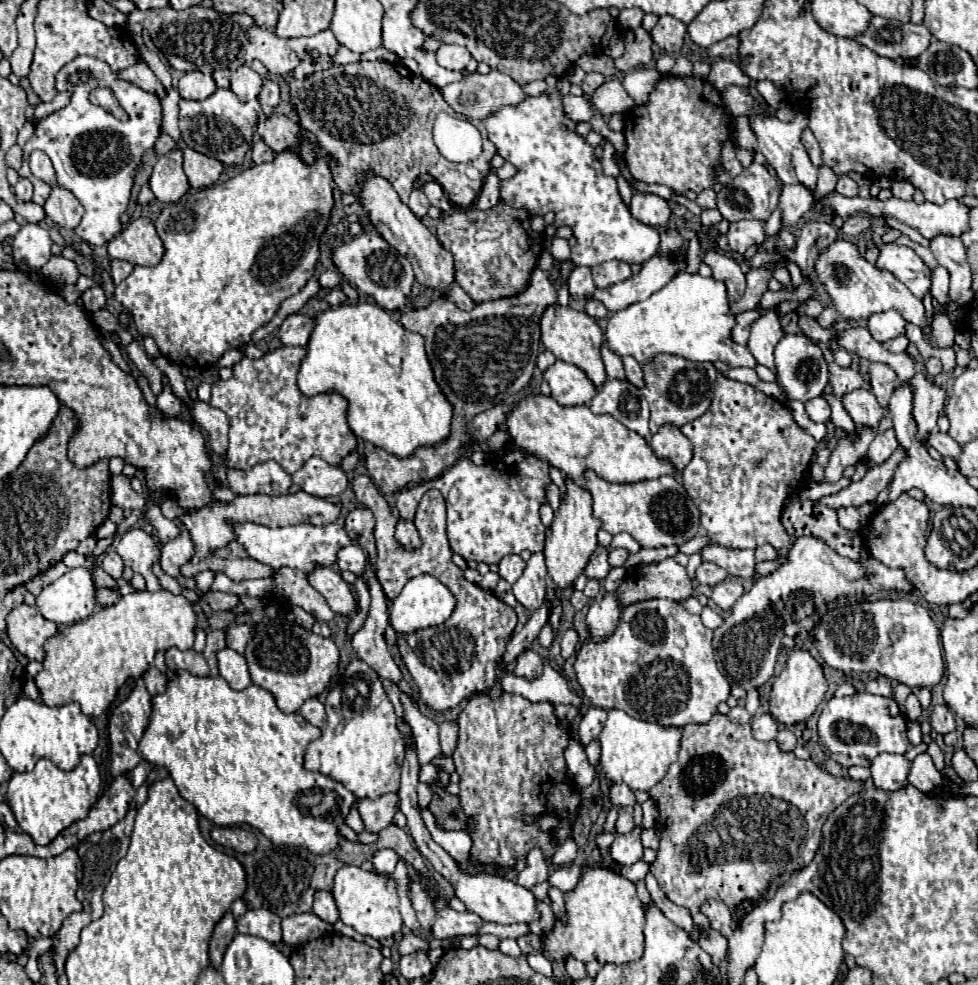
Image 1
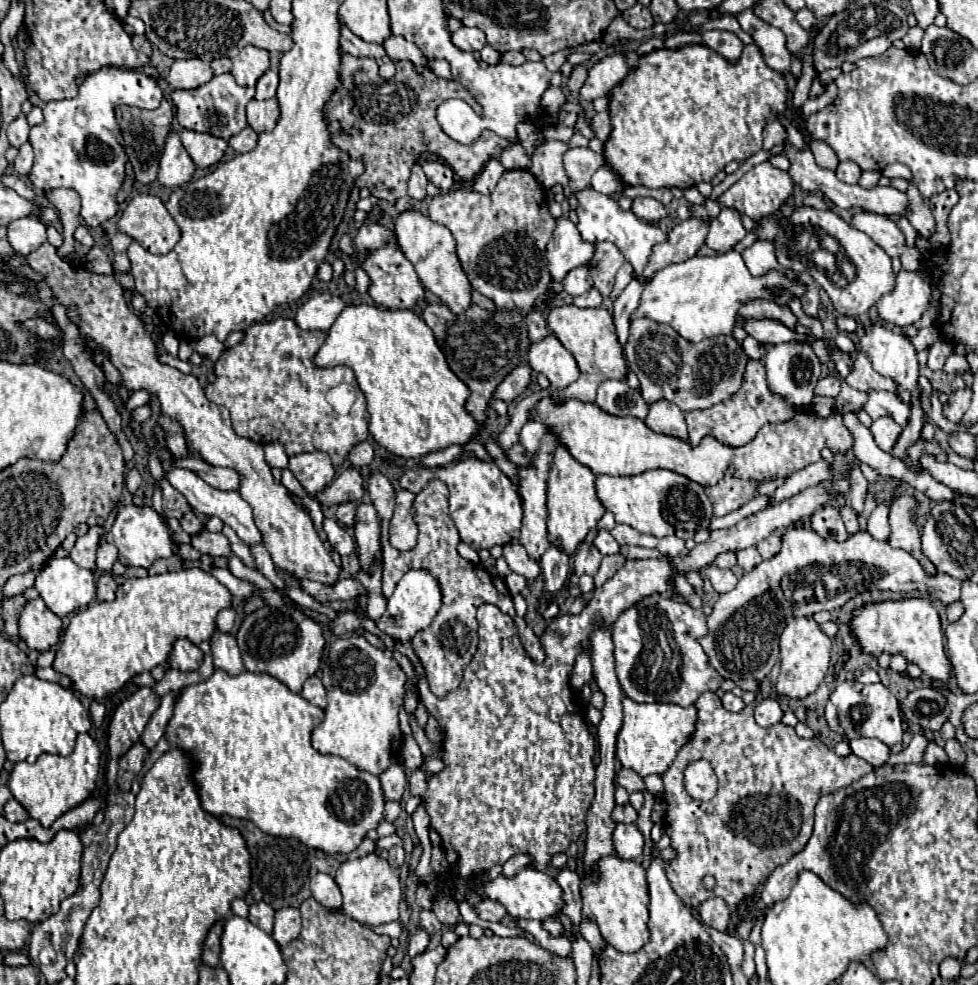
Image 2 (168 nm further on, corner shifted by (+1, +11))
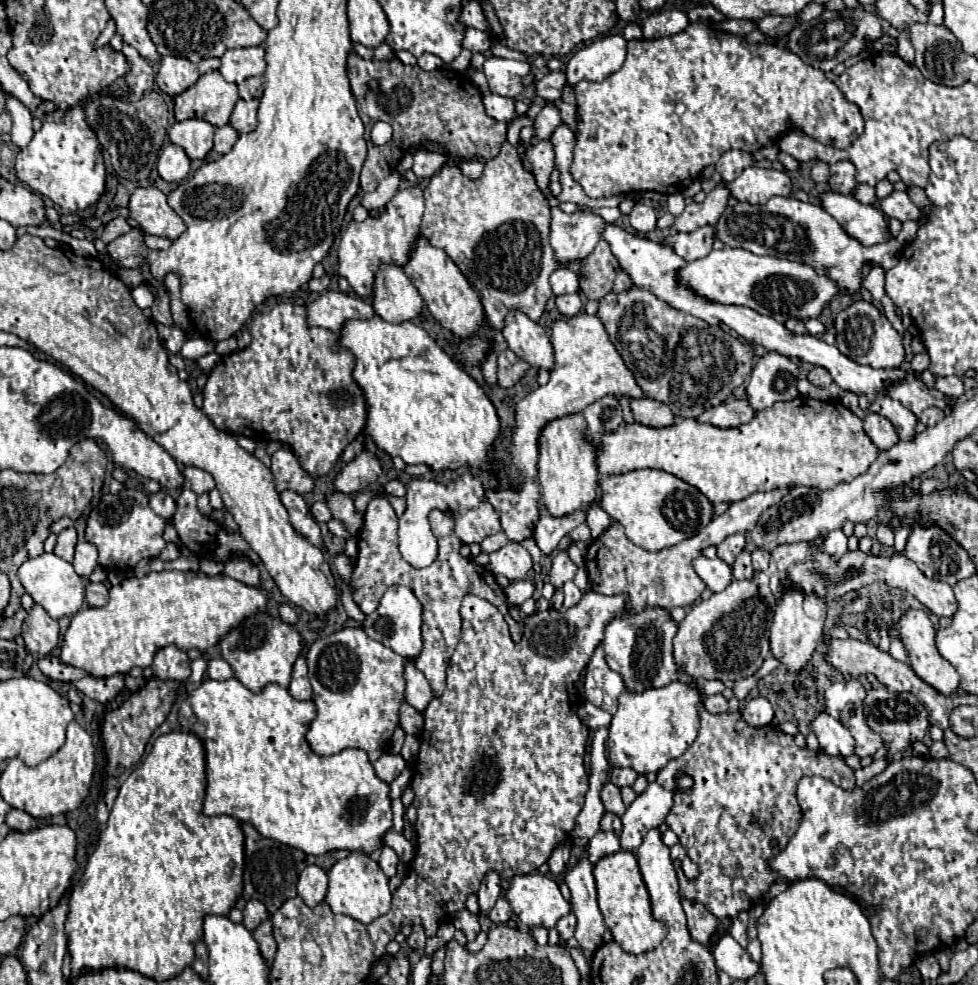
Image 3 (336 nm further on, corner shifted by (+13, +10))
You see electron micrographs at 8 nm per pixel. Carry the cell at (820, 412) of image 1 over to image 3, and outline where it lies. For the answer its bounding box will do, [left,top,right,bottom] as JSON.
[808,368,832,388]

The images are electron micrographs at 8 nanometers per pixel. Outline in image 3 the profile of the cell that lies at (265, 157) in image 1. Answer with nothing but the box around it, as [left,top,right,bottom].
[214,124,238,154]

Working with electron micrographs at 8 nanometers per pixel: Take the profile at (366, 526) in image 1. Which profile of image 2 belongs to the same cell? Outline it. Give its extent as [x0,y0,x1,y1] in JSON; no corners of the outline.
[336,503,356,527]

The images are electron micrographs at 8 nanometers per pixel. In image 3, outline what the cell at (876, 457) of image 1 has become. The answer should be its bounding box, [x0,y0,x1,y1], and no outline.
[864,414,898,452]

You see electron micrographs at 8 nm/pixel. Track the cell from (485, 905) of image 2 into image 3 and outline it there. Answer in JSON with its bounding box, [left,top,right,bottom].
[488,896,510,924]

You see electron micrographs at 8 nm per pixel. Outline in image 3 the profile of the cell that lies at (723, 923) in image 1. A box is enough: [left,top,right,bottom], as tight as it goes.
[682,900,718,944]

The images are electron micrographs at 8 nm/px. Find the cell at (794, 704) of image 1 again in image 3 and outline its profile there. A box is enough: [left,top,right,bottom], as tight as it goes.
[770,590,826,674]

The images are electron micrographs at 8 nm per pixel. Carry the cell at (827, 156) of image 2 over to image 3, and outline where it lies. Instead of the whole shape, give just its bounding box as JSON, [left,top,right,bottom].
[812,162,828,182]

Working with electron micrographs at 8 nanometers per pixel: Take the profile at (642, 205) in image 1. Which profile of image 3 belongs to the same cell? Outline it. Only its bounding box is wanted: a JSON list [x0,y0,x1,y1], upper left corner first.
[628,202,656,234]

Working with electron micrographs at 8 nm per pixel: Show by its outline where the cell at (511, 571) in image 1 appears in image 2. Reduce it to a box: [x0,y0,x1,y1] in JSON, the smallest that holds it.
[502,543,540,579]

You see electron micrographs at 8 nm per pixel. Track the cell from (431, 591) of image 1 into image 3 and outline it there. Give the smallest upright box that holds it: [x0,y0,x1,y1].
[370,584,422,660]

